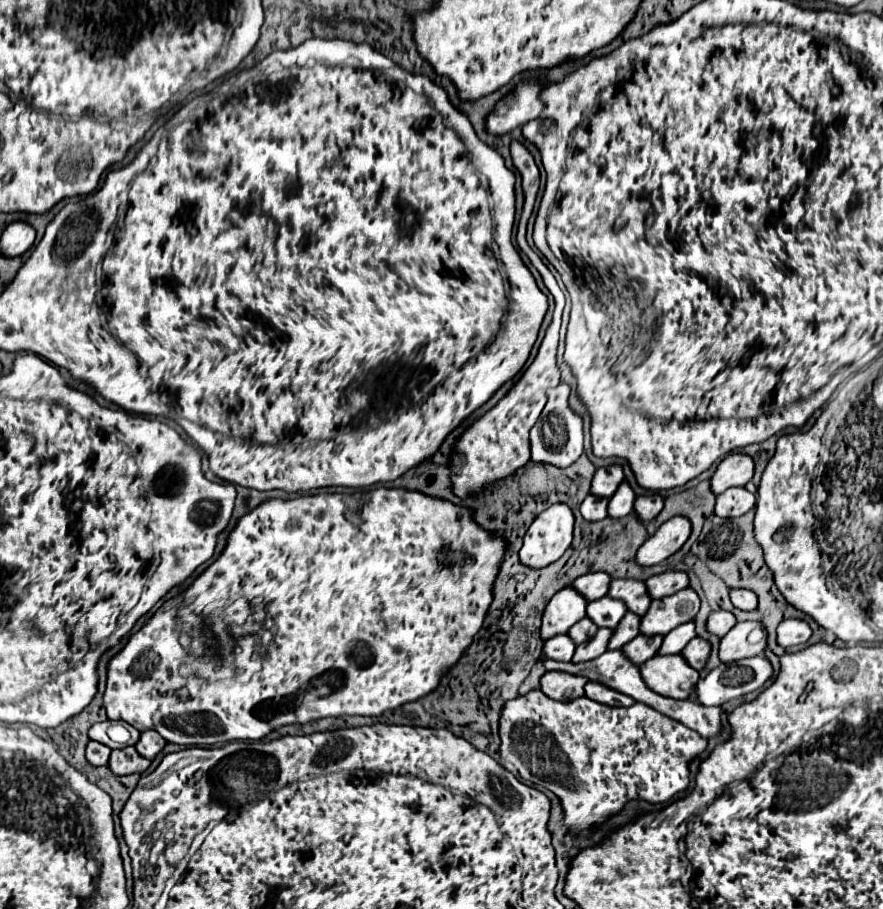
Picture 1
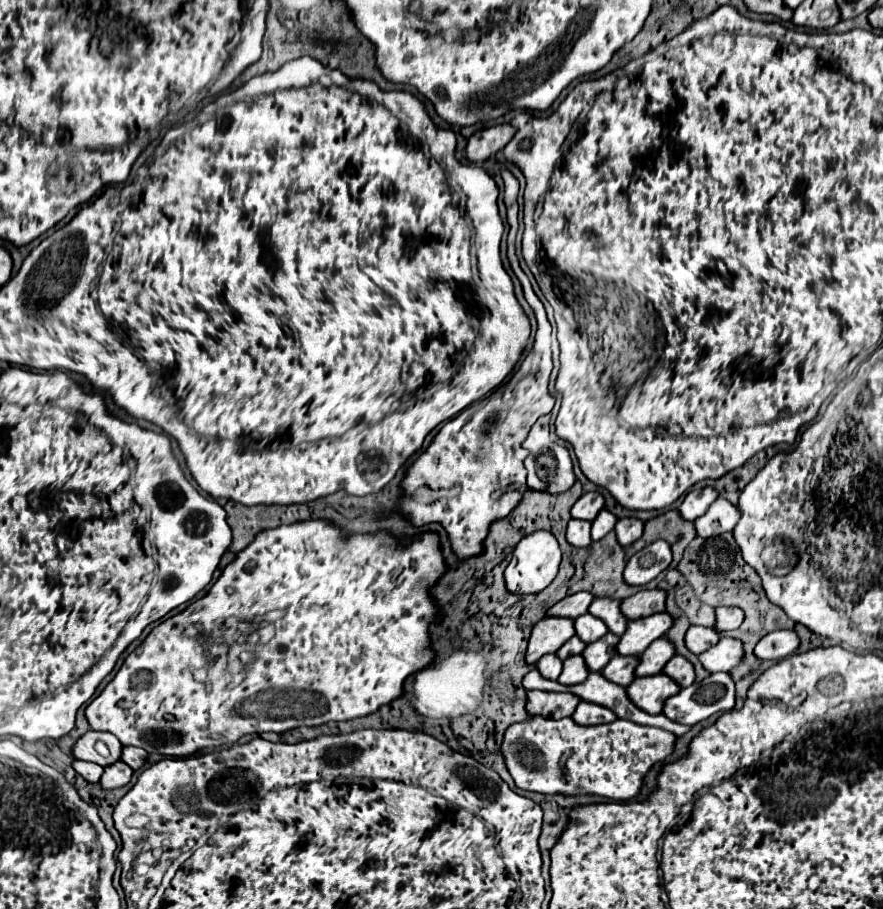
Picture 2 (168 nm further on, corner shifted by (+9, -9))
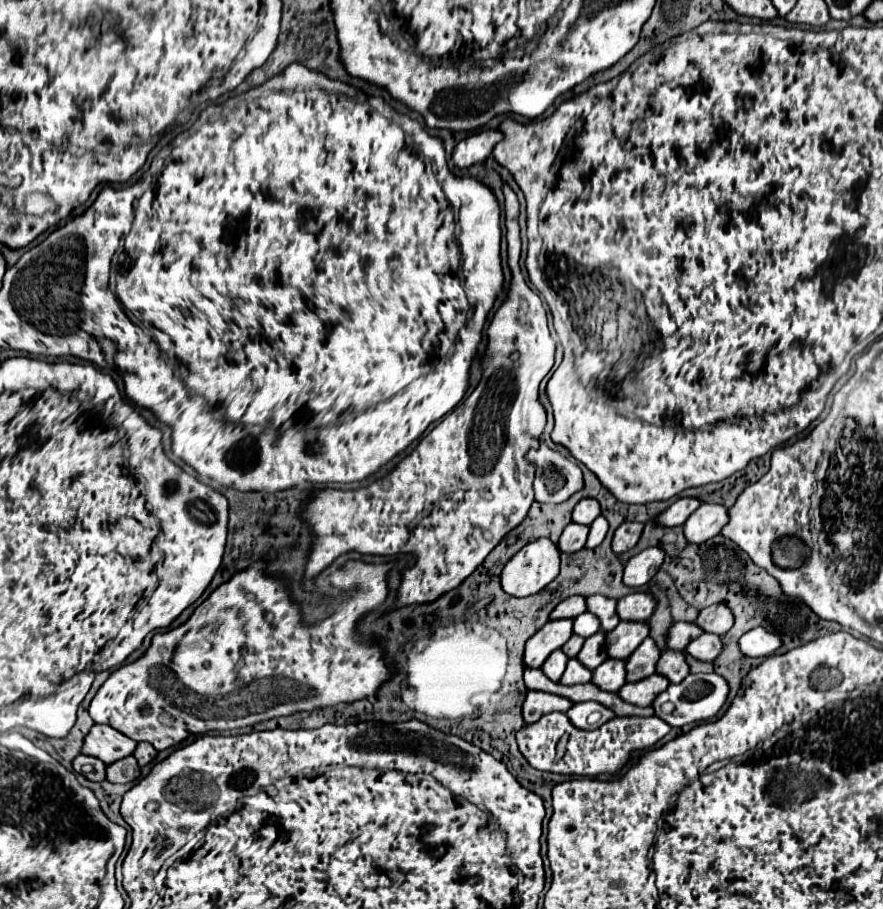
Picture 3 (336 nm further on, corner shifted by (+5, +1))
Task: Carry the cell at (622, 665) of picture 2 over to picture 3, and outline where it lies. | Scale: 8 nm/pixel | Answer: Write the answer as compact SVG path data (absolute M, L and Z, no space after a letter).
M607 658L599 668L593 670L591 684L607 692L617 692L625 684L625 662Z

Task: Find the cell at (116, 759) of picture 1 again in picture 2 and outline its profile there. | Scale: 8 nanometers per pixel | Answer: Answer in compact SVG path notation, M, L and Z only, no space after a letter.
M119 760L119 762L115 762L115 764L111 764L111 766L105 768L99 784L103 788L107 788L107 790L113 790L113 788L129 784L131 776L133 776L133 770L123 760Z

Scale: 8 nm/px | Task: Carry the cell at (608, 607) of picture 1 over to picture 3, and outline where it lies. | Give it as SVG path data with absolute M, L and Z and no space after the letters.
M583 612L581 616L577 616L577 618L573 620L573 634L581 636L581 638L589 638L589 636L593 636L595 632L599 632L599 620L597 620L593 614Z

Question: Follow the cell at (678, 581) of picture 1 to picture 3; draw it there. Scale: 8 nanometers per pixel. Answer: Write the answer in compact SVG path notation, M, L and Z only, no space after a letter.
M635 592L621 600L617 600L617 616L621 620L631 622L645 622L655 610L655 600L647 592Z

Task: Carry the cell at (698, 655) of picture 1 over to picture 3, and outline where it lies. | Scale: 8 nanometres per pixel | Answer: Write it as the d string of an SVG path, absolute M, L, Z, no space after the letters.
M665 650L657 662L657 674L665 676L671 684L681 682L687 674L689 674L689 666L685 662L685 654L683 652L675 652L675 650Z

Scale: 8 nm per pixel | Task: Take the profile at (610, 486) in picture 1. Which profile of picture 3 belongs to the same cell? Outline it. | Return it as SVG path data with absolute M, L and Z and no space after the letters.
M583 498L583 500L579 500L577 506L573 508L573 522L575 522L575 524L589 526L599 514L601 514L599 502L593 500L593 498Z

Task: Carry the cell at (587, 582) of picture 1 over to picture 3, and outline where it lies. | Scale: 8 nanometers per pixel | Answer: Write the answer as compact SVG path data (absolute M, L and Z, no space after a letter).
M569 596L567 600L559 602L553 612L551 620L563 620L563 618L577 618L579 614L585 612L585 598L581 596Z

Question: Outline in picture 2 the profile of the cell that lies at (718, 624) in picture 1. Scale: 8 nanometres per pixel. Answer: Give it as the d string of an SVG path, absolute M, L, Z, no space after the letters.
M691 626L689 632L685 634L685 644L693 654L701 654L707 648L715 646L715 642L719 640L719 634L715 632L715 628L705 628L705 626Z

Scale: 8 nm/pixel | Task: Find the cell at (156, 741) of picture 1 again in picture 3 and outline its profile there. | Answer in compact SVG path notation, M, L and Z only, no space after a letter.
M141 742L141 744L137 746L137 750L135 750L133 756L137 758L139 766L145 766L145 764L149 764L149 762L157 756L157 750L155 750L149 742Z

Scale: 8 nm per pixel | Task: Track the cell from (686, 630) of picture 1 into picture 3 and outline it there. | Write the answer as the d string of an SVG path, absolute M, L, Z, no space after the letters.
M651 638L645 640L645 644L641 644L641 648L637 648L637 652L633 652L633 656L629 656L629 660L625 662L627 682L637 682L655 674L655 664L659 656L661 652L655 646L655 642Z

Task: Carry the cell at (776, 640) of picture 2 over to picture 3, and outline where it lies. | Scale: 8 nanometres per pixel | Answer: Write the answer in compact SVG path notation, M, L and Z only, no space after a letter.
M753 628L749 632L745 632L739 640L739 648L743 656L749 658L765 658L771 656L777 648L781 646L779 636L763 630L763 628Z

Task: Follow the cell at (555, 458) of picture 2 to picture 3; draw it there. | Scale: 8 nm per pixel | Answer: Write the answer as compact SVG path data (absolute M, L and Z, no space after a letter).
M541 442L539 450L531 450L527 460L535 462L535 500L541 504L561 504L575 492L583 490L581 468L559 452Z

